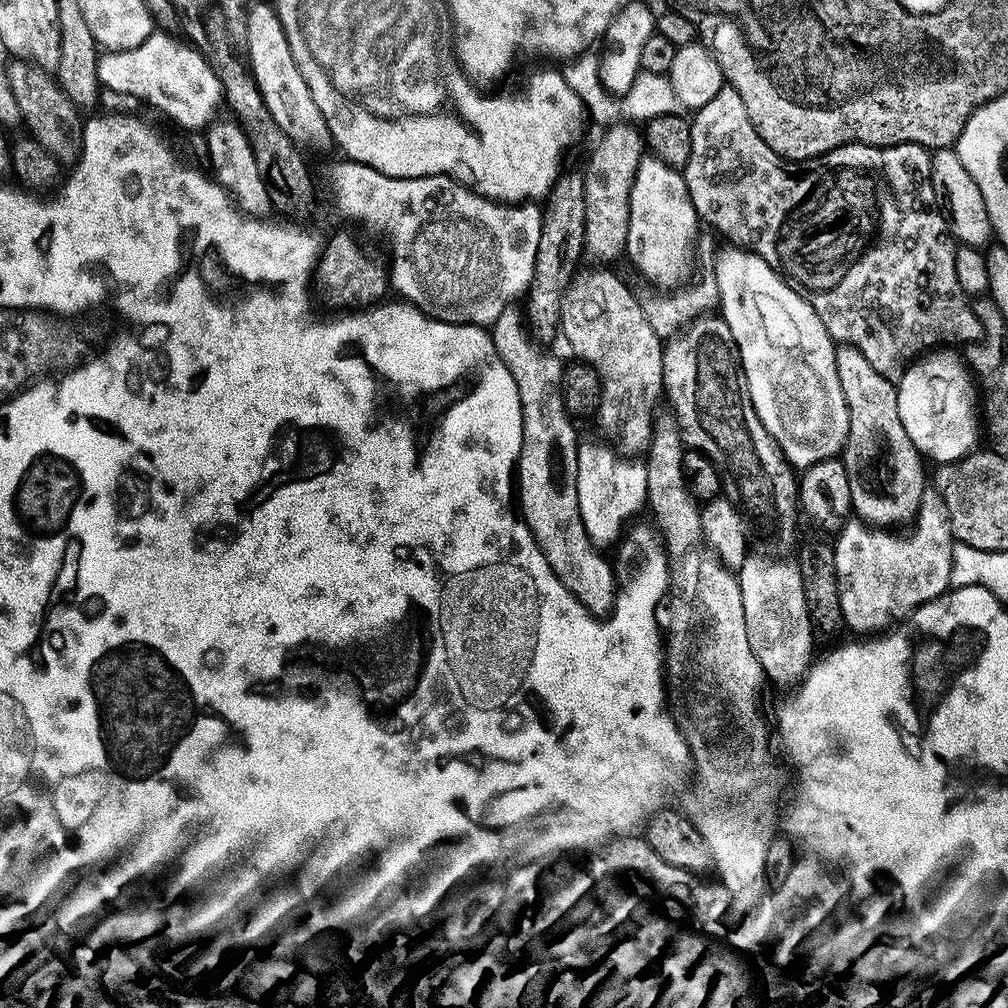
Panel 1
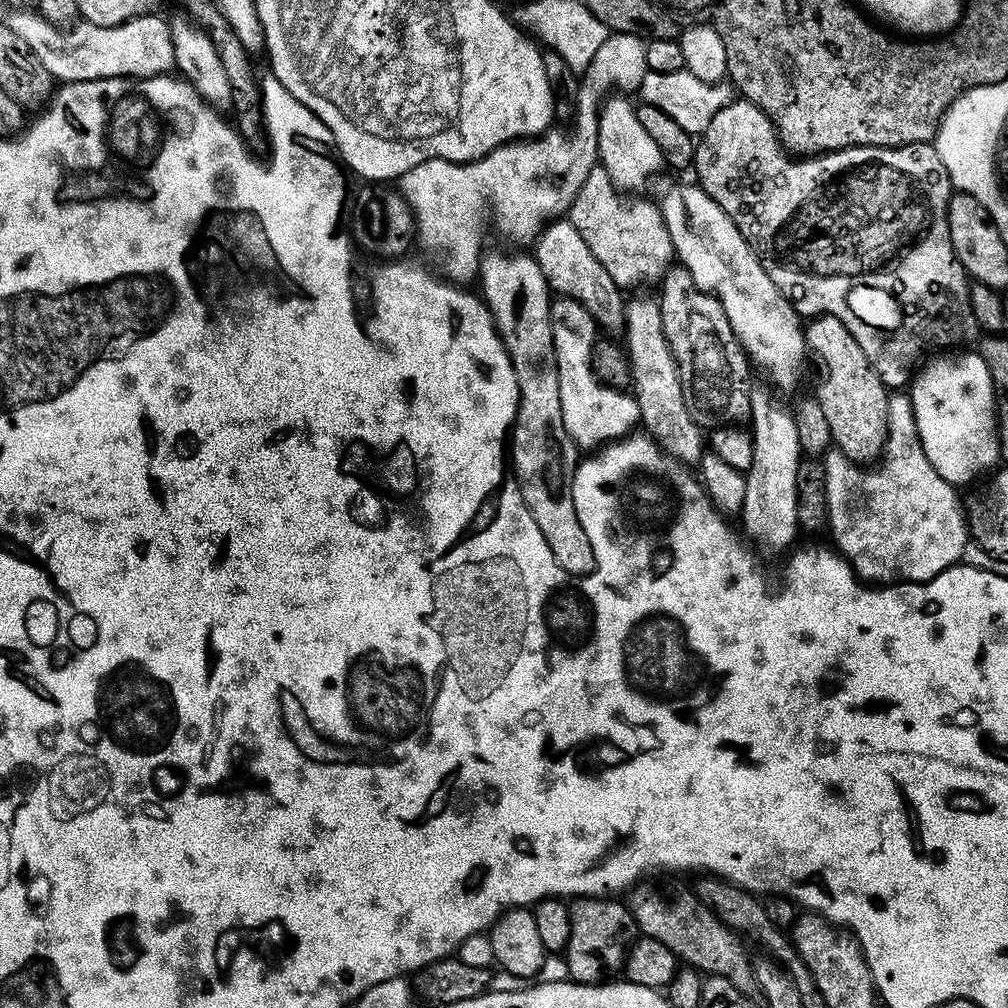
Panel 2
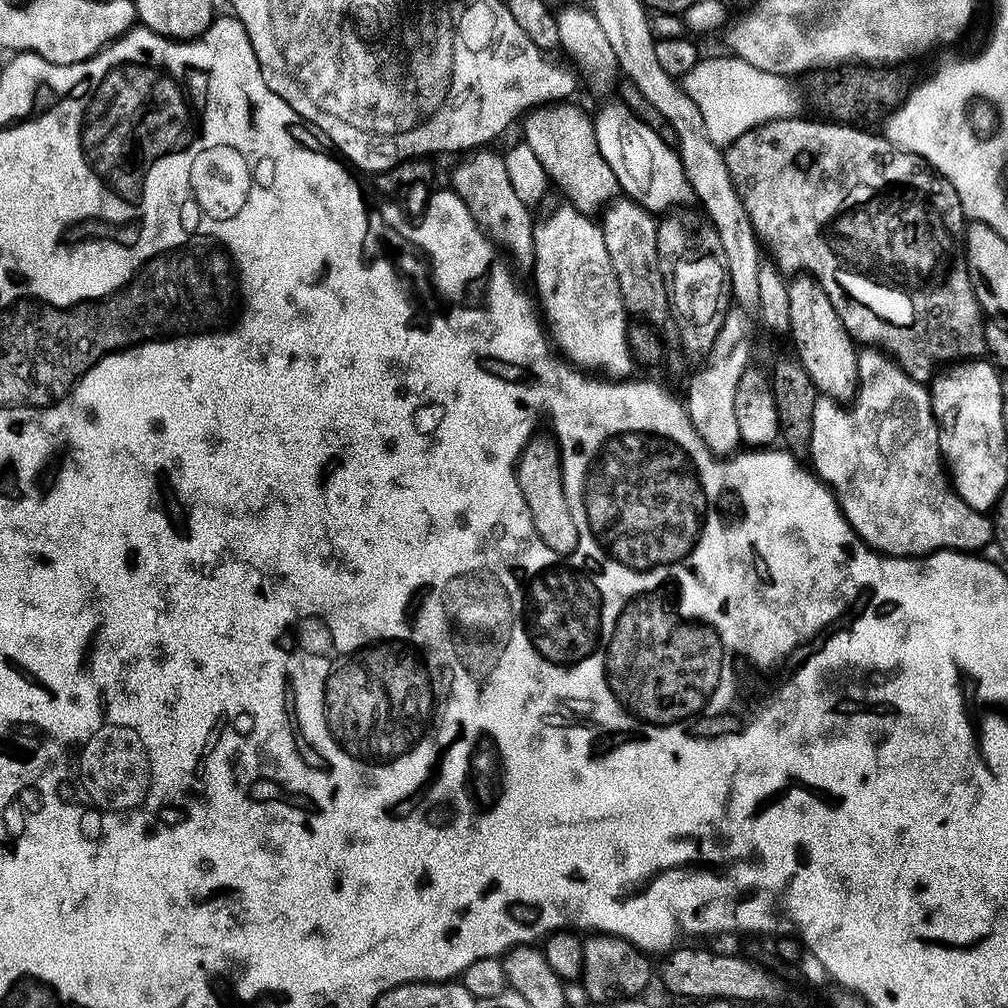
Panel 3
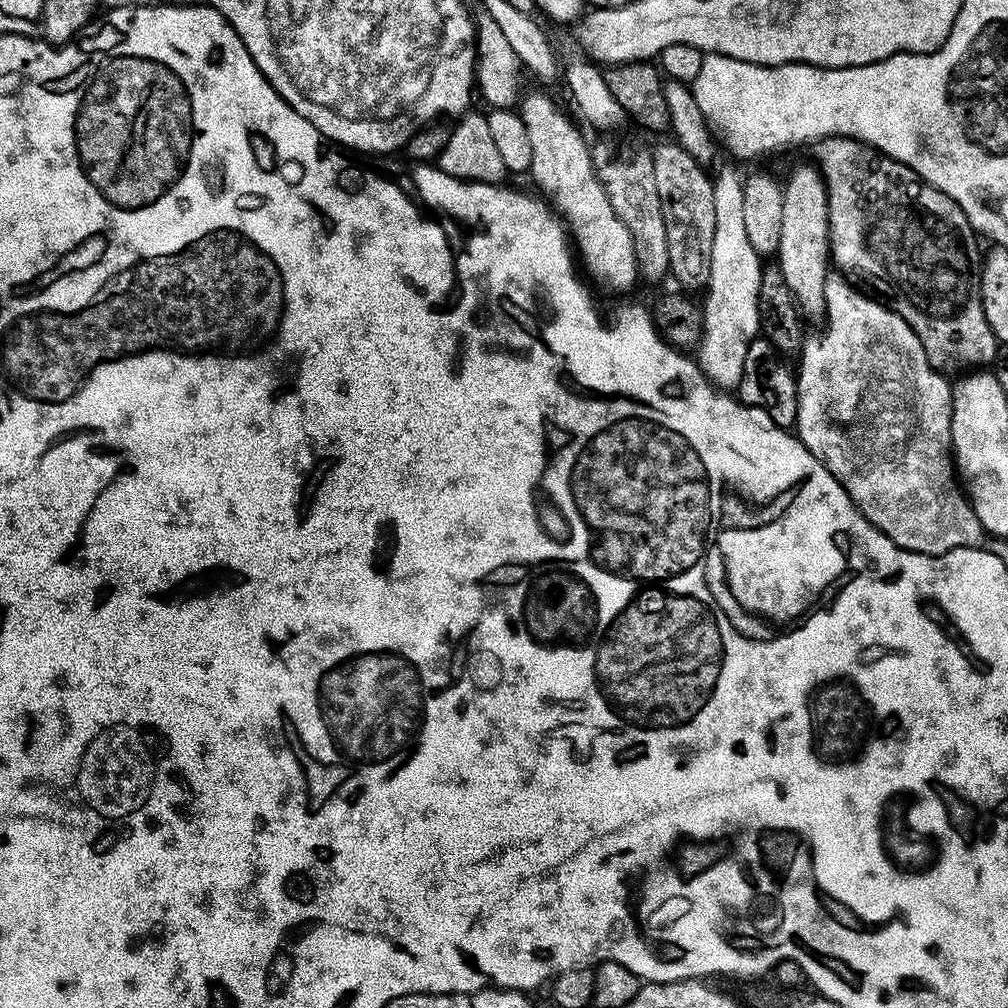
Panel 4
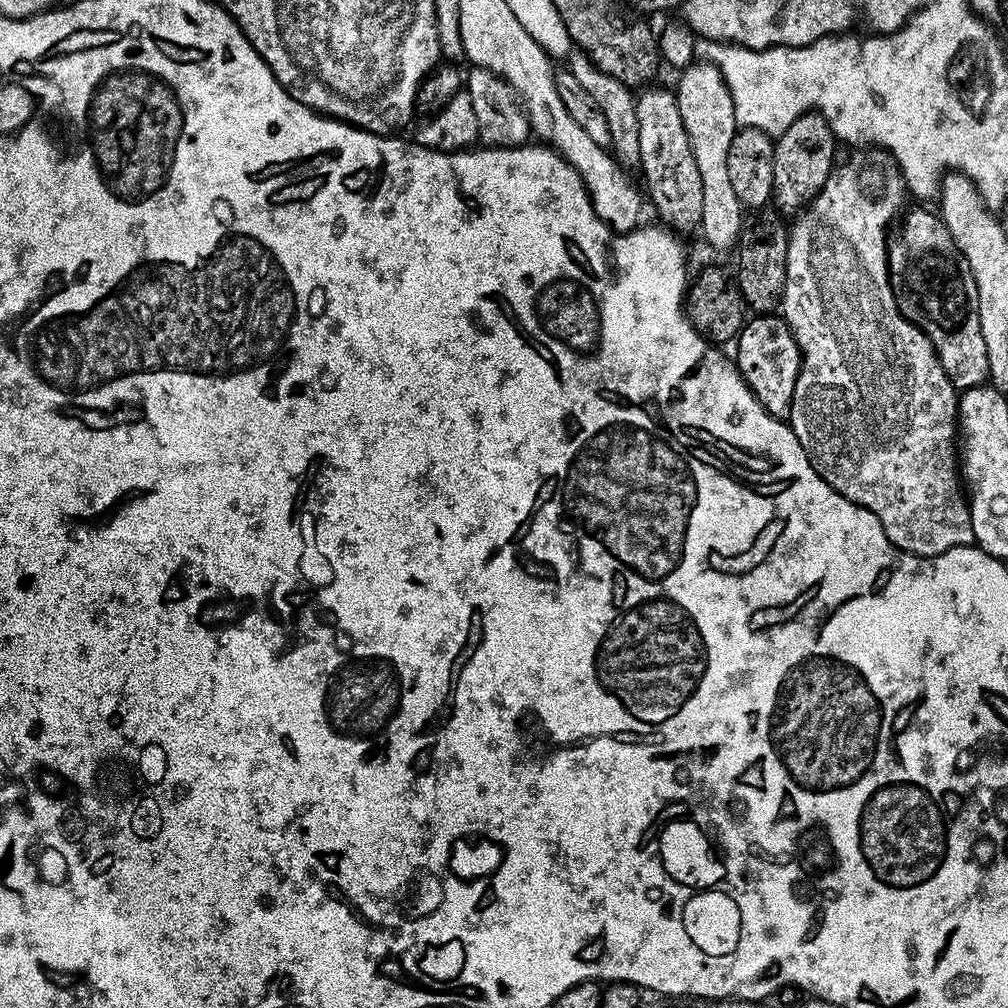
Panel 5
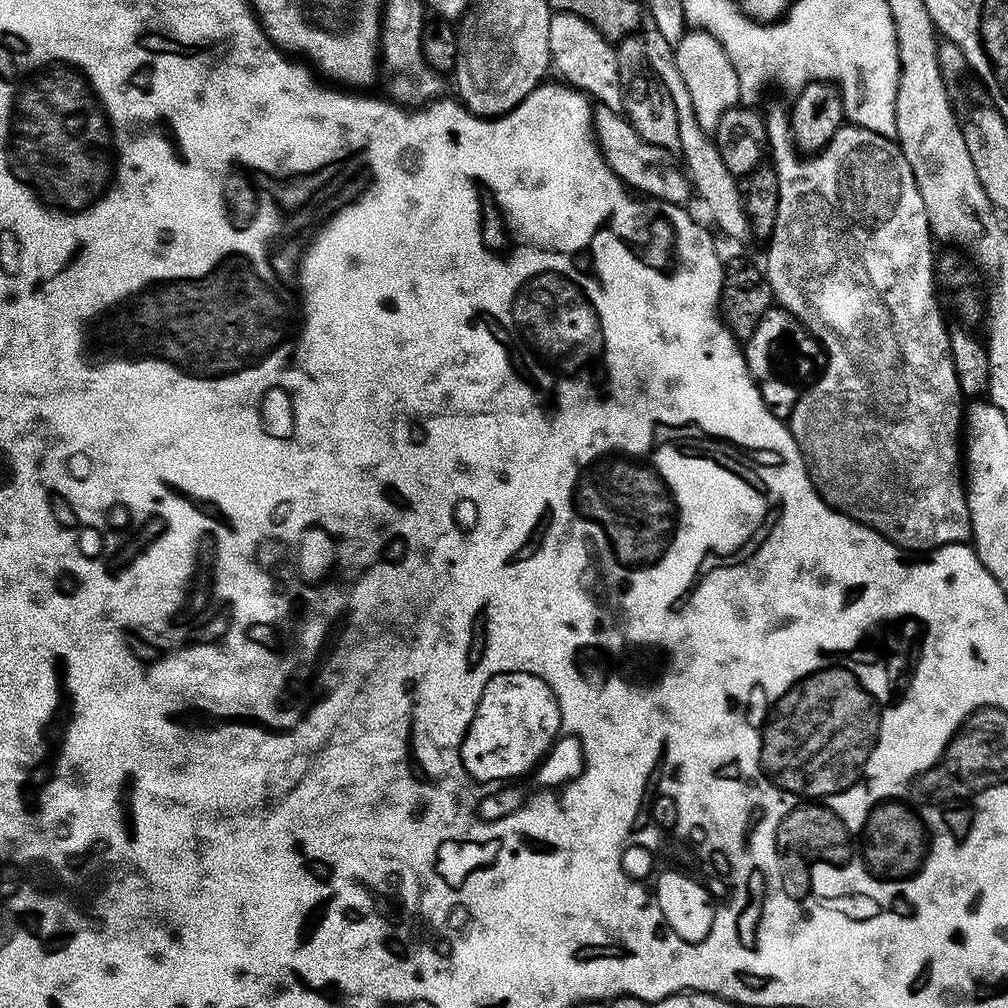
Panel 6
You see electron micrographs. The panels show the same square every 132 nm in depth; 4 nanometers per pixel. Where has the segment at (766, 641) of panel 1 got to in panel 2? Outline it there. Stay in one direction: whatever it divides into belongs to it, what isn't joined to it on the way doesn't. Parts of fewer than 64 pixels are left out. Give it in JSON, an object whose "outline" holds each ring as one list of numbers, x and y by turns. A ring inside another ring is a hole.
{"outline":[[753,387,752,410,750,413,750,431,752,434,752,445,754,446,754,458,745,475,746,498,742,509,744,516,743,531,753,536,758,543,772,548,784,548,791,544,792,539,798,533,798,466,802,459,800,443,798,442,798,426,795,415,788,412,779,404,772,400,772,396,764,388]]}

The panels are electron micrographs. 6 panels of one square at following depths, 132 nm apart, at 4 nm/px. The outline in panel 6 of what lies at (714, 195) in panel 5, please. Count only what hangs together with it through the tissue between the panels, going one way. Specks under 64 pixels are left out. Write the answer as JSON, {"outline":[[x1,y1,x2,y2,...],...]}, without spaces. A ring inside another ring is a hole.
{"outline":[[685,31,682,42,678,42,674,47,678,70,682,70,682,78,686,81,686,90,690,90,690,102,694,102,694,118,698,118,698,126,702,126,704,132,715,133,718,122,722,119,722,114,726,114,726,110,735,108,741,103,738,74,726,54,726,50,722,50,722,46,709,32]]}

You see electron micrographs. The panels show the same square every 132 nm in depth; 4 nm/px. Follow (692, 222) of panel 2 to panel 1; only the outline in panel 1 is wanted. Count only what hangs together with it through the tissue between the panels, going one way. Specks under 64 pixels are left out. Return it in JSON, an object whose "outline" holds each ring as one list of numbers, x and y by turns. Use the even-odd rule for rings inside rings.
{"outline":[[724,247,716,252,710,265,717,280,718,312,726,326,730,326,736,354,740,357,742,379,762,426,776,439,784,459,793,469,803,470,816,460,839,457,848,433,848,411,842,398,842,384,838,382,837,347,832,336,822,326,815,307,762,257,747,248]]}

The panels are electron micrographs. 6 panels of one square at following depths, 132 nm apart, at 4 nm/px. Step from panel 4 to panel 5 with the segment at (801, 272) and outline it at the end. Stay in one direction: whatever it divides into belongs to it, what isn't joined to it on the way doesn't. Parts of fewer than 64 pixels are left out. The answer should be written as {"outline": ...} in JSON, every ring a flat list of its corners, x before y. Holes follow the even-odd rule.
{"outline":[[811,111,794,118,794,122,786,126,784,133,775,137,772,200,781,213,788,214,791,208,803,209,808,201,819,194,837,163,836,147,836,135,820,112]]}

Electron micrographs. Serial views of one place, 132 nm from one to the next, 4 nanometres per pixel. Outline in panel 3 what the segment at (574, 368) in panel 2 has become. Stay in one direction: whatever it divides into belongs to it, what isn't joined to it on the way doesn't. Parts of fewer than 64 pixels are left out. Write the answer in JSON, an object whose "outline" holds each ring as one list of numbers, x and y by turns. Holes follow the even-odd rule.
{"outline":[[561,202,545,220,537,219,530,275,536,279,535,295,546,321,547,331,563,359,581,370,595,370,608,378,628,378,633,375,632,368,634,369,634,357,628,349,630,313,624,306,622,290,618,290,614,266,610,266,610,253,606,251,603,227,592,220,595,219,589,213,580,212,567,202]]}

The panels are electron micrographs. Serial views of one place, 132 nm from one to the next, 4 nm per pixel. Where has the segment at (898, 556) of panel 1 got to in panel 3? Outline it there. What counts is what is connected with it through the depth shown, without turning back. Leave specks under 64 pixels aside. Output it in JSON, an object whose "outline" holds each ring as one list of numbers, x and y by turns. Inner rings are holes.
{"outline":[[861,351,856,362,856,394,847,406,826,395,814,402,808,447,811,467,836,497,840,513,873,552,886,556,919,558,945,550,972,554,993,543,993,521,985,513,966,506,952,486,940,454,940,427,932,409,931,391,914,382,883,351]]}

